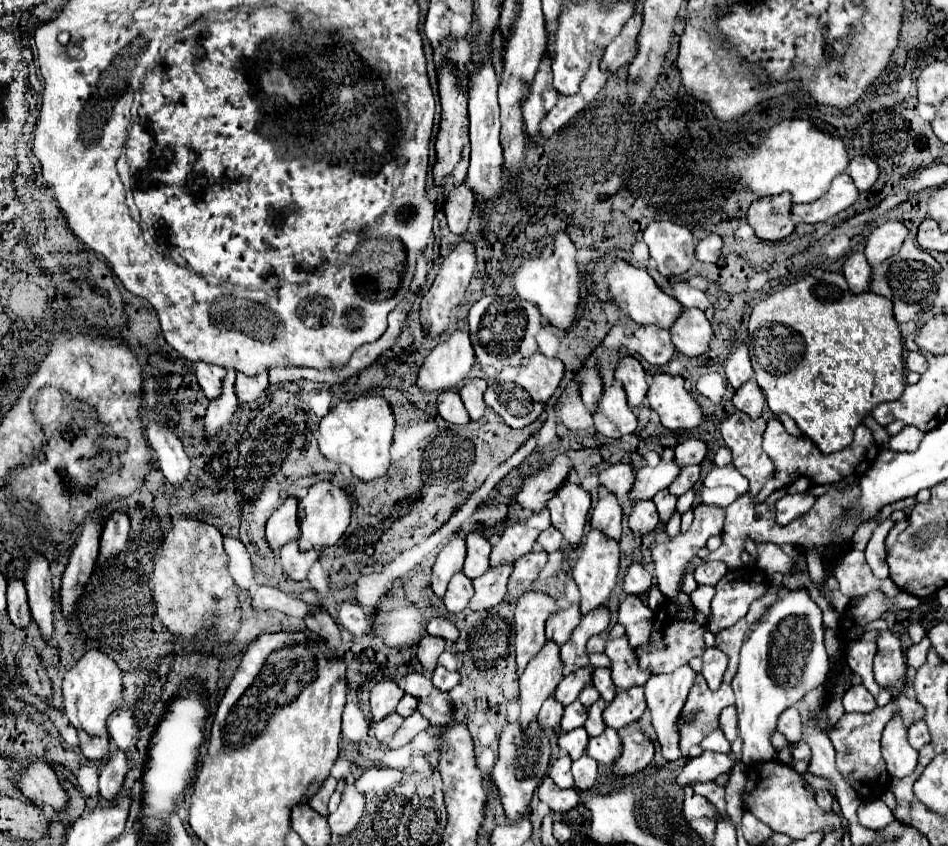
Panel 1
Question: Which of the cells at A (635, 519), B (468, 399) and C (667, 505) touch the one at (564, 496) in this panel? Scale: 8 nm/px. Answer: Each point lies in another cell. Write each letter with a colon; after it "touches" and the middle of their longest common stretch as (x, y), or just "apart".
A: apart
B: apart
C: apart

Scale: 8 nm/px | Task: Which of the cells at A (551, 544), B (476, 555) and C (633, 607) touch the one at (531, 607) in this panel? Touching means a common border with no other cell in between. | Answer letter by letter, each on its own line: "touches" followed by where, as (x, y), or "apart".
A: apart
B: apart
C: apart

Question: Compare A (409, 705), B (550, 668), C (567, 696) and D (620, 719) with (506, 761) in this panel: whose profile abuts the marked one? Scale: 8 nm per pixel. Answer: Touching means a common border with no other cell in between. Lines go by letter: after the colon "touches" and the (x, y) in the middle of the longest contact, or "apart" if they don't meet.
A: apart
B: touches (527, 727)
C: apart
D: apart

